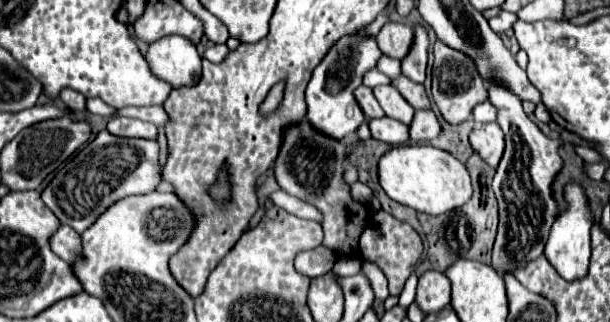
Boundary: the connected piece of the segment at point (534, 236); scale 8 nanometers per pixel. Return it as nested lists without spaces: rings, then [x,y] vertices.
[[[487,84],[489,102],[499,110],[497,124],[505,132],[505,154],[493,178],[493,192],[499,202],[499,228],[497,238],[491,250],[491,266],[497,274],[513,274],[517,268],[527,266],[531,260],[543,254],[549,230],[559,214],[559,206],[553,200],[551,184],[559,170],[563,168],[563,160],[557,154],[559,142],[547,138],[537,124],[533,124],[523,112],[521,100],[507,92],[501,84]]]

